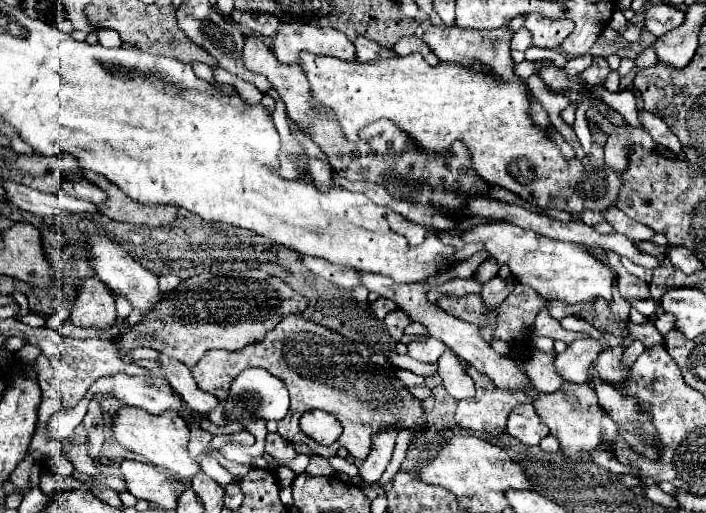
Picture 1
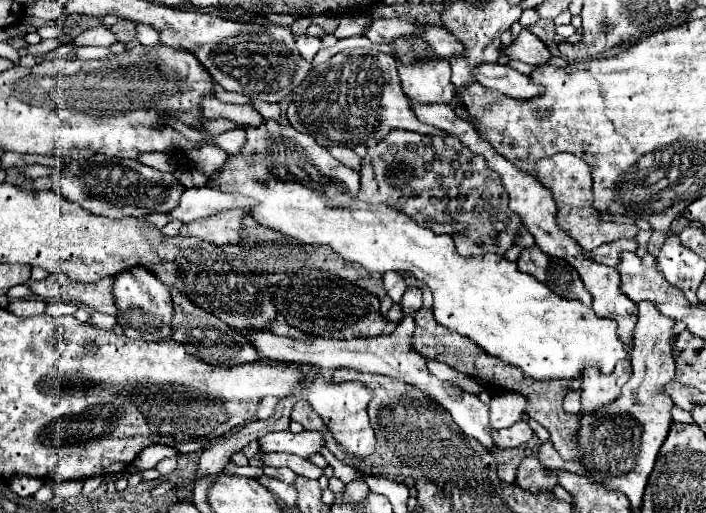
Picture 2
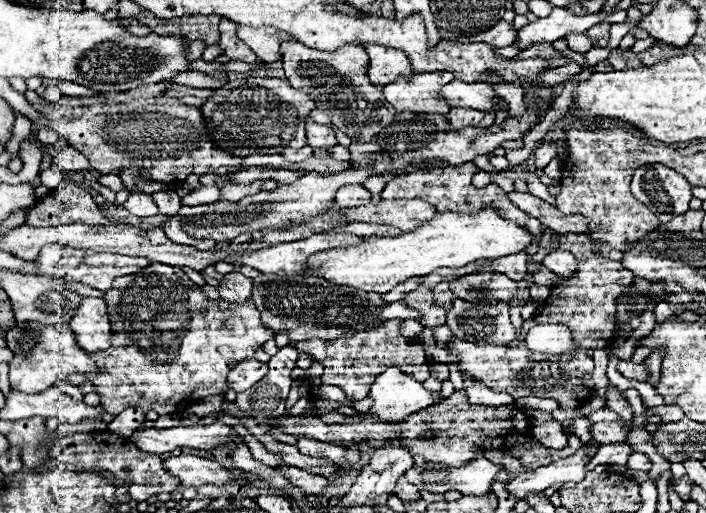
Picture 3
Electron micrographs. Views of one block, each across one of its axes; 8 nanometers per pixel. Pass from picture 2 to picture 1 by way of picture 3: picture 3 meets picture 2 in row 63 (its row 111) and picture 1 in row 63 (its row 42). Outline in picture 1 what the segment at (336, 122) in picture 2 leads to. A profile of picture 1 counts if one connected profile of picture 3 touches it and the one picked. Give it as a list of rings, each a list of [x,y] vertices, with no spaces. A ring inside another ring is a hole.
[[[282,24],[274,38],[274,54],[282,64],[298,64],[300,52],[318,56],[336,56],[356,62],[354,44],[334,28],[316,28],[312,24]]]

